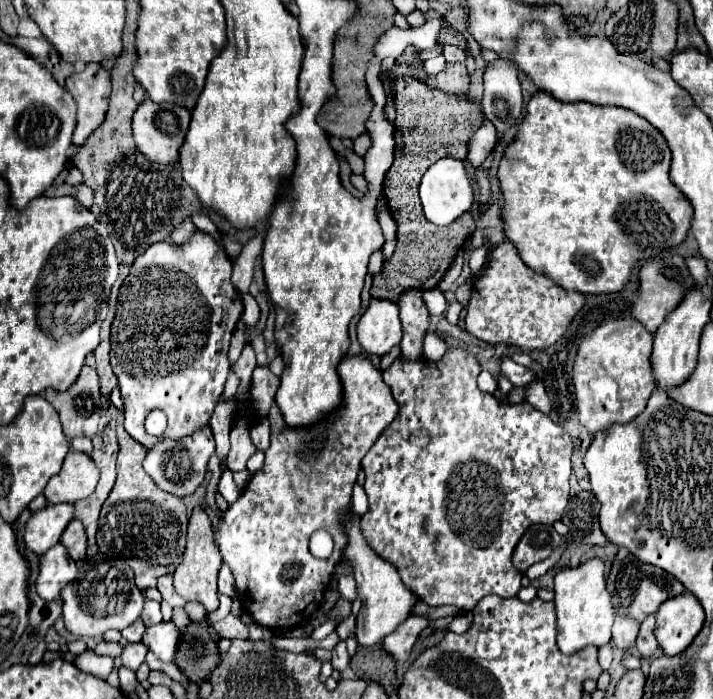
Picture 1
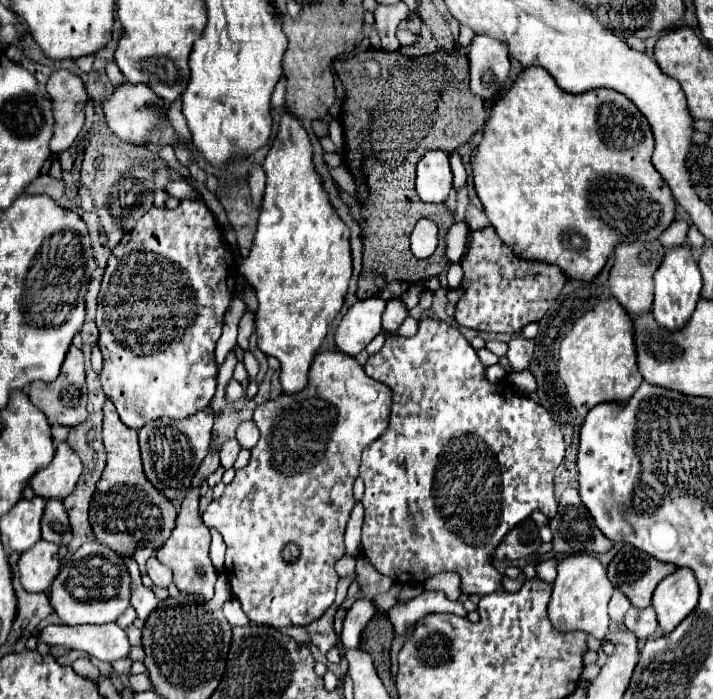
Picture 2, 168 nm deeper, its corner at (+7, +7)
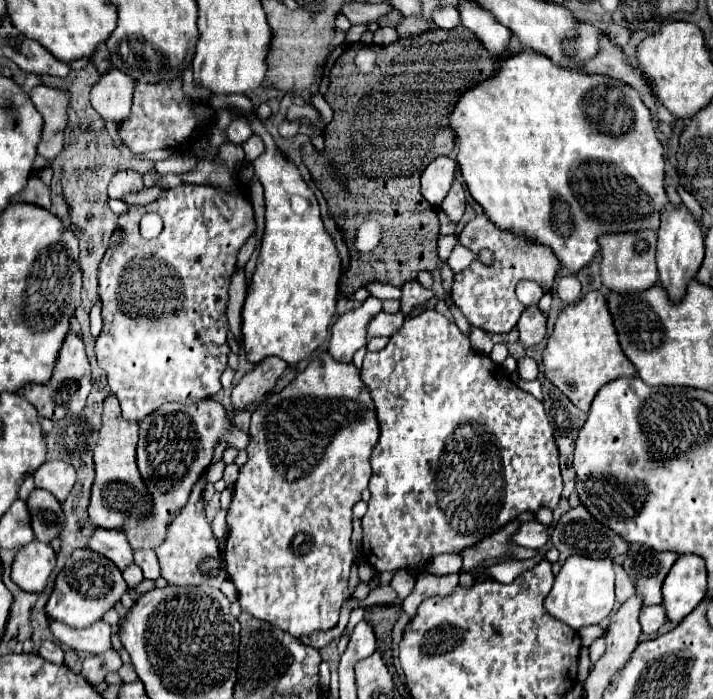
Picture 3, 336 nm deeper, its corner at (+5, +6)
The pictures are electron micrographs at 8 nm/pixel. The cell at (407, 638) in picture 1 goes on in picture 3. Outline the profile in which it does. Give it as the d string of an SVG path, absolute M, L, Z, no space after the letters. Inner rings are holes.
M421 574L417 578L415 590L403 600L403 610L409 618L415 616L419 604L429 596L449 596L459 582L459 574L447 574L447 576L435 576L435 574Z

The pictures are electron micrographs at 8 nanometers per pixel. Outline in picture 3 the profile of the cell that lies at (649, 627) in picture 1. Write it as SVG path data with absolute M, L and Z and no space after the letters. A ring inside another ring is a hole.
M651 606L651 608L641 608L639 612L639 624L643 628L643 634L655 634L665 622L665 612L663 606Z

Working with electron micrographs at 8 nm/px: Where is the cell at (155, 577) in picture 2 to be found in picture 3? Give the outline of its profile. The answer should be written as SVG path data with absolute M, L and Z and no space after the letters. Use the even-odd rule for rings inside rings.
M135 552L135 564L141 566L145 578L149 580L157 580L161 576L161 566L159 566L159 560L155 556L155 552Z

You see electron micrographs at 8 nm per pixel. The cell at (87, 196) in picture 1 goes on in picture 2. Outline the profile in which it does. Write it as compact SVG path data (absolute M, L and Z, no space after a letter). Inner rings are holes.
M41 175L37 177L33 183L29 183L29 187L25 189L25 193L31 193L31 195L51 195L51 199L59 201L63 197L63 181L57 181L49 175Z

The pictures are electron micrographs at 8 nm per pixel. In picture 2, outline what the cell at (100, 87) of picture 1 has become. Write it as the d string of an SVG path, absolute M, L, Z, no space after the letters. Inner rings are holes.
M67 69L53 71L47 81L47 93L53 103L53 137L49 143L51 153L61 153L71 147L83 127L83 107L87 103L83 81Z

